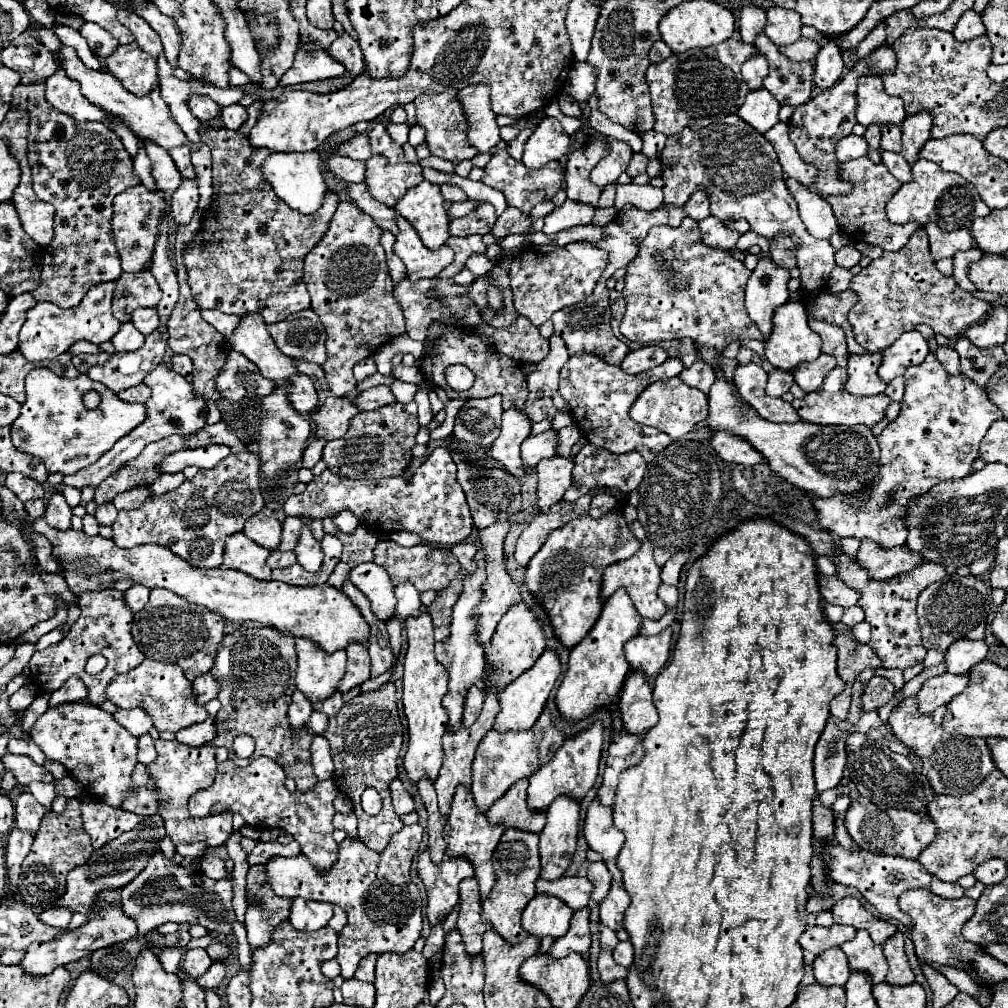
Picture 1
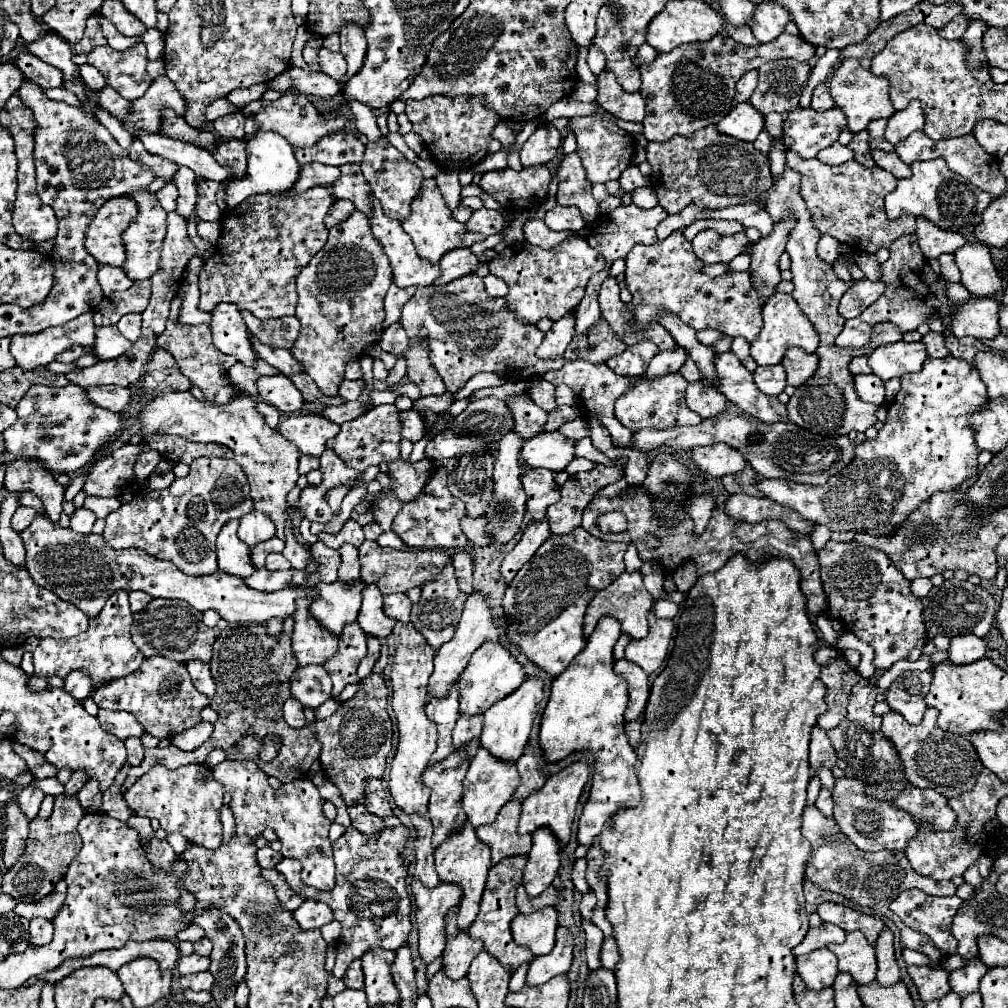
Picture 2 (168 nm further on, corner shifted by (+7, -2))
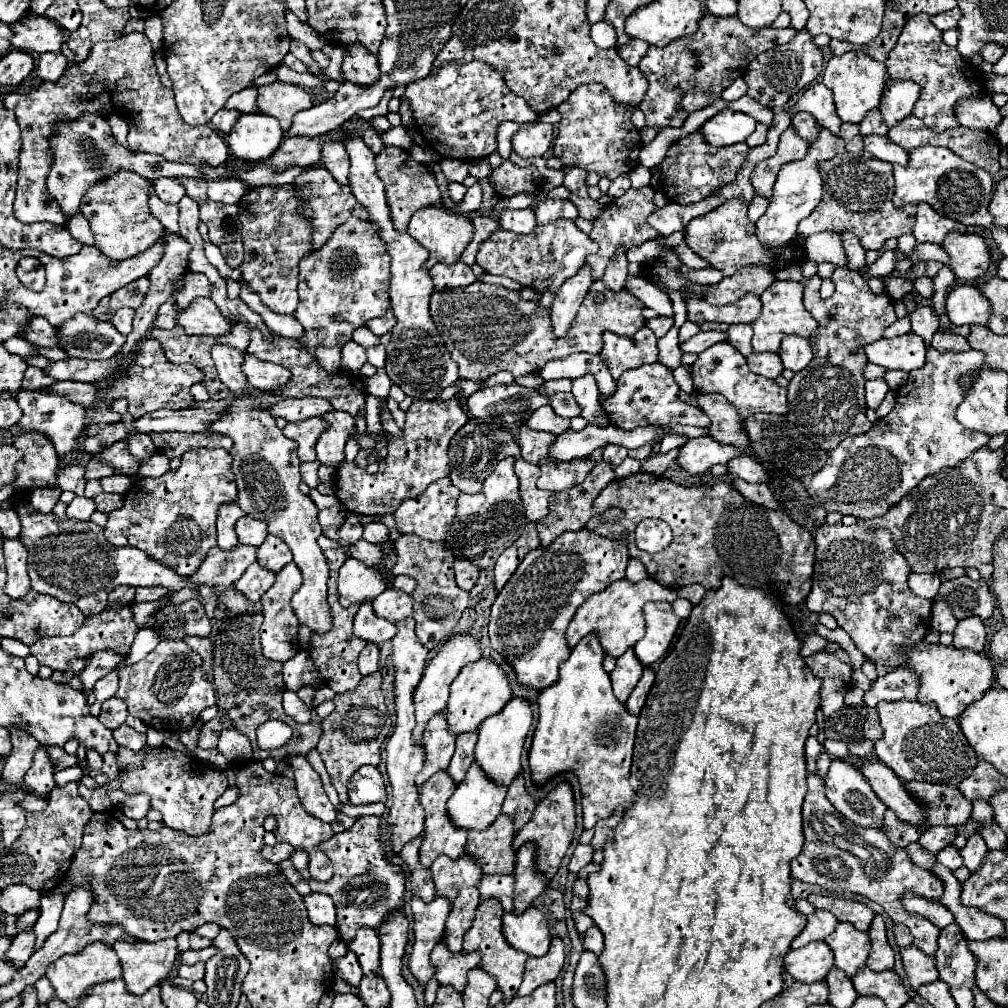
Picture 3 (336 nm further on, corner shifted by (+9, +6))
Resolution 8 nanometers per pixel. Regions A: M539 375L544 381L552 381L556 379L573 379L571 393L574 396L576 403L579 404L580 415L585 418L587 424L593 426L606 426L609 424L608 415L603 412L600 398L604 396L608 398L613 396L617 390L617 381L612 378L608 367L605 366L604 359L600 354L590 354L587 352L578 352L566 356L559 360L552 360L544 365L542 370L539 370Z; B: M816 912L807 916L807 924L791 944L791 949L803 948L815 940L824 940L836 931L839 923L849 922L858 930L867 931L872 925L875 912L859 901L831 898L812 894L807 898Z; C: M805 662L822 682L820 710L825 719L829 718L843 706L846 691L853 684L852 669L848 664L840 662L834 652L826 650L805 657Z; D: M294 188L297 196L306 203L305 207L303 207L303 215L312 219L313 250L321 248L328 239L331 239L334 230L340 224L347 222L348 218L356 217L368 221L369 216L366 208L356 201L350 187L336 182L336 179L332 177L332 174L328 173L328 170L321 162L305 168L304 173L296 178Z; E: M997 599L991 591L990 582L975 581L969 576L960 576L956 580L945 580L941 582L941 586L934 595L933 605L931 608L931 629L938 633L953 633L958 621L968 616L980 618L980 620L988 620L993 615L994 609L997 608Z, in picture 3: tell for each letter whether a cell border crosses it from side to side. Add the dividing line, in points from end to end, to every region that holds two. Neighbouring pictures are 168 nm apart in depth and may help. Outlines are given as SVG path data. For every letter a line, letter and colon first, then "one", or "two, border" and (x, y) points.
A: two, border (573, 379), (589, 373), (593, 377), (601, 395)
B: two, border (816, 909), (829, 911), (839, 922)
C: one
D: one
E: two, border (933, 602), (941, 599), (958, 620)

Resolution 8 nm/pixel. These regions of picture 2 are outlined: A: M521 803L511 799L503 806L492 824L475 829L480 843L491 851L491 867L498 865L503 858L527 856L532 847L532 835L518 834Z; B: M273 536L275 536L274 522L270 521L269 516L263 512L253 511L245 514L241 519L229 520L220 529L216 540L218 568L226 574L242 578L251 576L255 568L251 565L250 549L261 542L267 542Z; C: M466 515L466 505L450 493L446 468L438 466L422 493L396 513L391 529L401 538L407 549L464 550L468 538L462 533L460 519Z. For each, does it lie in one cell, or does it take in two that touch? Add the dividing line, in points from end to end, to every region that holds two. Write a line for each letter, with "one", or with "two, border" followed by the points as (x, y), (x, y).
A: one
B: two, border (240, 519), (236, 534), (250, 548)
C: one

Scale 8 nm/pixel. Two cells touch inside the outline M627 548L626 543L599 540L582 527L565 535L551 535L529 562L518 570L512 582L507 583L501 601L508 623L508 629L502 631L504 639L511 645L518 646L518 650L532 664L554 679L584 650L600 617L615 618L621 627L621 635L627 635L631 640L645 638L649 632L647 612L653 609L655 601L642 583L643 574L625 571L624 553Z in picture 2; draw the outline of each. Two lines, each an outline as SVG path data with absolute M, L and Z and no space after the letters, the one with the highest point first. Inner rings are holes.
M578 527L565 535L553 534L538 548L529 562L526 562L512 582L507 583L501 606L507 619L508 629L502 636L532 662L549 674L552 679L566 670L568 664L580 654L587 639L583 634L583 619L592 598L605 590L625 572L624 553L628 545L622 542L605 541L595 538Z
M625 571L615 582L612 582L605 590L595 594L586 610L583 619L583 634L586 639L593 633L600 617L615 618L621 627L621 635L627 635L631 640L641 640L648 635L649 623L647 612L653 609L655 603L652 594L646 590L642 583L641 572L629 573Z

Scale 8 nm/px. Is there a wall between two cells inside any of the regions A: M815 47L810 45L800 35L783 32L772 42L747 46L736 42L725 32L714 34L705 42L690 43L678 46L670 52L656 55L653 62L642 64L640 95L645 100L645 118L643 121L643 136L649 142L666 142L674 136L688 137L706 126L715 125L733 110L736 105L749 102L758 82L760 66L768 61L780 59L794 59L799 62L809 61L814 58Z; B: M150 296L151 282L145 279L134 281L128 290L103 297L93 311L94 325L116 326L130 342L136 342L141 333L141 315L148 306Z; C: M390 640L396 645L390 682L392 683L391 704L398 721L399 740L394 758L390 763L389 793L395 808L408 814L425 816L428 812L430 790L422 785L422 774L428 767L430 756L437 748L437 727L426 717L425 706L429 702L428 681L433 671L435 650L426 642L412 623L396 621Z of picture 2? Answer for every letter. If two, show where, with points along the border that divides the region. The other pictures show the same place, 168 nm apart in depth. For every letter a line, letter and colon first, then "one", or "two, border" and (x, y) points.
A: two, border (756, 71), (751, 69), (735, 84), (732, 100), (733, 106)
B: two, border (140, 315), (136, 312), (126, 313), (115, 325)
C: one

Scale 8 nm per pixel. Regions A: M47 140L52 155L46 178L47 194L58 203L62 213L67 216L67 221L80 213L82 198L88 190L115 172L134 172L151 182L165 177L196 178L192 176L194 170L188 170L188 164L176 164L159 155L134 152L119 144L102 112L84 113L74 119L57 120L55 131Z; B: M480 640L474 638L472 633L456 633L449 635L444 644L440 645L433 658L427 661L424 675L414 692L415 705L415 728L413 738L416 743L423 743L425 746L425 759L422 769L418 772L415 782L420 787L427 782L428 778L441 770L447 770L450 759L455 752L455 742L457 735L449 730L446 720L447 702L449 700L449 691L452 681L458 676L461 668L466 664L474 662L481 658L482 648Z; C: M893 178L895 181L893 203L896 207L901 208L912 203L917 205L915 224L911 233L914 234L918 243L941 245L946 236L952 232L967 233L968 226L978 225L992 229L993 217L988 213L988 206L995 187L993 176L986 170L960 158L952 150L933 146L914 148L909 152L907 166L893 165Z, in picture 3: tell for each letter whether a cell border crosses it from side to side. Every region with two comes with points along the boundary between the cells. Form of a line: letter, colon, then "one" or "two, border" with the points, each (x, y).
A: one
B: two, border (443, 712), (436, 712), (428, 720), (421, 734), (423, 742)
C: two, border (916, 204), (923, 201), (941, 215), (959, 221), (965, 227)

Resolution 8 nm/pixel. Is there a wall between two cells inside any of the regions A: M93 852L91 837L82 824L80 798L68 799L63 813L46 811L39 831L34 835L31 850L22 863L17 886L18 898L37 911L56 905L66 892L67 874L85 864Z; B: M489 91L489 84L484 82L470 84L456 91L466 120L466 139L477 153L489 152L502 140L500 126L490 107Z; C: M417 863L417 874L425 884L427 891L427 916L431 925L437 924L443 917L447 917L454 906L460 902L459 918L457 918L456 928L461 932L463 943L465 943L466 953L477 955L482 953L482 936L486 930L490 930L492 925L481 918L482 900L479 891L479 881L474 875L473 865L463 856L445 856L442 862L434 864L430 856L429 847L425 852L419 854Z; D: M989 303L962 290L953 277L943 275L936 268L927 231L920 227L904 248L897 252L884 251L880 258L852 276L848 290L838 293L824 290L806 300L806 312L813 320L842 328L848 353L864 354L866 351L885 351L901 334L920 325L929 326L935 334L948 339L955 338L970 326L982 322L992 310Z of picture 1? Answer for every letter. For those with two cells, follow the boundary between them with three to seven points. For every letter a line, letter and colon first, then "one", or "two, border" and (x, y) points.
A: one
B: one
C: two, border (473, 875), (465, 877), (458, 884), (459, 901)
D: two, border (848, 289), (853, 292), (854, 302), (848, 310), (847, 320), (854, 339), (866, 350)

